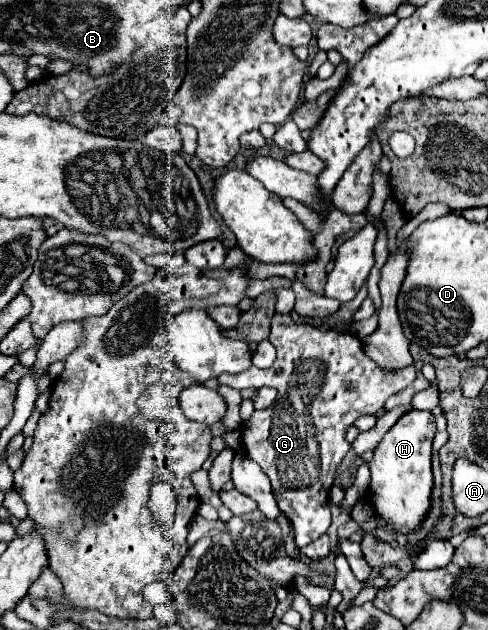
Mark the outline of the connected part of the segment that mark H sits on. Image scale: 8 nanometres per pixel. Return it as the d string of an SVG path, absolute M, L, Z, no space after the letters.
M412 410L402 416L374 450L370 466L370 494L364 500L372 506L374 516L382 520L382 530L410 534L420 530L422 520L432 508L432 440L436 436L434 416L424 410Z

